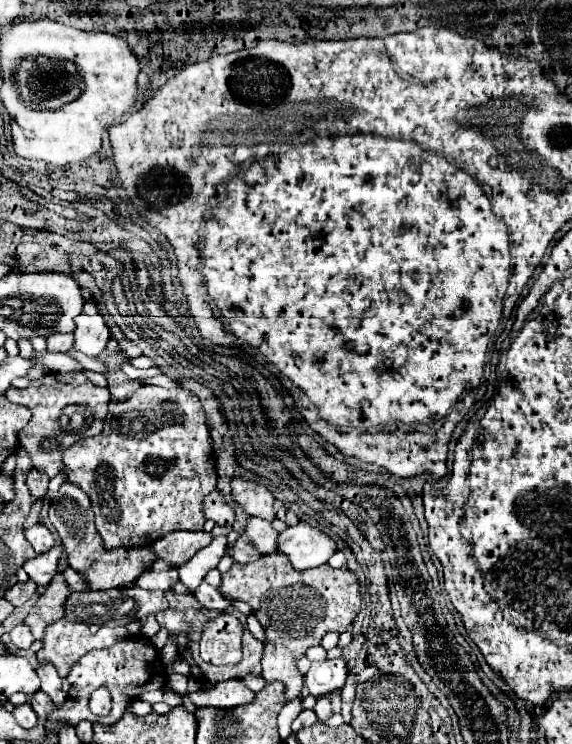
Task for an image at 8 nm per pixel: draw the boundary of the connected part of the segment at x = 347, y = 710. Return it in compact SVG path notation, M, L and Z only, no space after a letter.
M349 675L345 687L341 689L341 701L343 701L341 715L343 715L343 721L345 723L349 723L349 719L351 719L351 705L353 705L353 699L355 699L355 687L357 687L355 675Z

